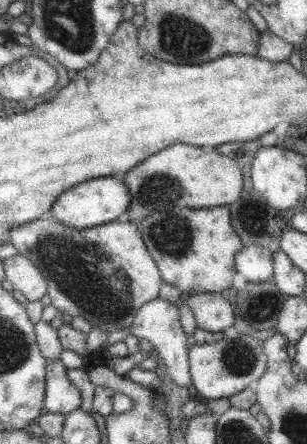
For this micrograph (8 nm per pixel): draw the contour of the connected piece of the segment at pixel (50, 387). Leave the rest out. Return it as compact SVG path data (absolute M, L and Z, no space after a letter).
M60 359L49 360L45 368L45 393L43 398L43 412L59 413L64 416L70 412L85 407L76 388L64 374L64 365Z

